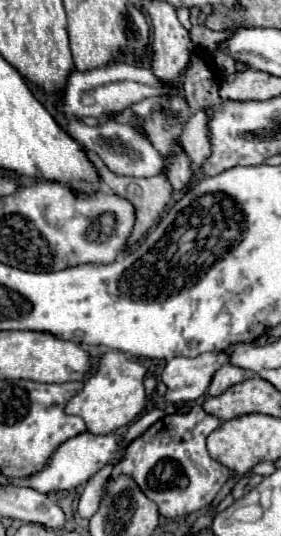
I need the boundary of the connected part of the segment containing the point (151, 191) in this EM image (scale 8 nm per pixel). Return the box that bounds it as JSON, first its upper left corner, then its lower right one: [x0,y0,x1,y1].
[88,152,172,250]

